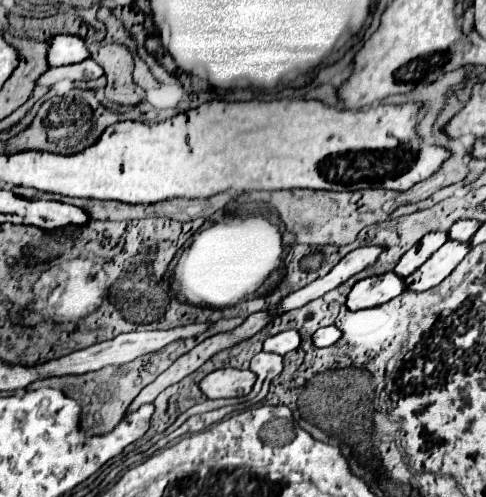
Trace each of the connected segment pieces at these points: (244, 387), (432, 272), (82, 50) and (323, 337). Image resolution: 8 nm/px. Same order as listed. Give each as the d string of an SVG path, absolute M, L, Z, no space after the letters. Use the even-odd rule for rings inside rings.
M224 368L204 376L200 382L200 390L208 398L240 398L250 394L254 382L256 374L252 374L250 370Z
M448 240L444 246L440 246L416 272L412 272L408 278L404 278L406 288L414 292L424 292L428 288L438 286L470 252L470 242L456 242Z
M54 36L50 40L48 64L50 66L68 66L90 58L90 52L80 36Z
M336 326L320 328L320 330L316 330L314 336L312 336L314 344L320 346L320 348L324 348L324 346L332 346L332 344L336 344L340 338L342 338L342 332L340 332Z

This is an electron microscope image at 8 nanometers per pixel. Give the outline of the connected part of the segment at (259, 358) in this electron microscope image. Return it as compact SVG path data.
M260 352L252 358L252 364L250 364L250 370L254 370L258 374L258 378L266 380L268 372L282 372L284 364L282 364L282 356L280 354L272 354L272 352Z

